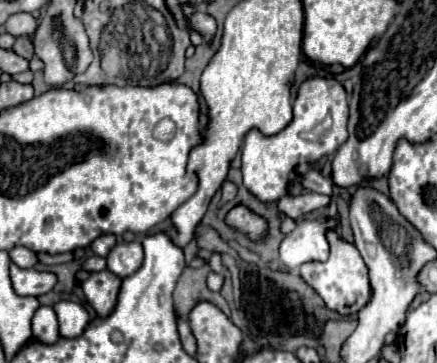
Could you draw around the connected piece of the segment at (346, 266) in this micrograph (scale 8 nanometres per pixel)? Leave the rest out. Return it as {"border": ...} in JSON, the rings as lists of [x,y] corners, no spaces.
{"border":[[[329,233],[329,243],[331,243],[331,255],[325,263],[305,263],[301,265],[301,277],[303,281],[313,287],[321,299],[325,301],[325,305],[341,315],[355,315],[359,309],[365,307],[365,303],[369,301],[369,275],[367,275],[367,267],[357,251],[355,245],[343,241],[337,233]]]}

